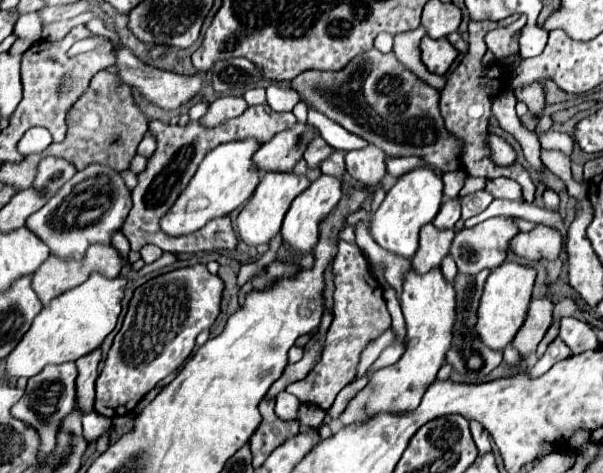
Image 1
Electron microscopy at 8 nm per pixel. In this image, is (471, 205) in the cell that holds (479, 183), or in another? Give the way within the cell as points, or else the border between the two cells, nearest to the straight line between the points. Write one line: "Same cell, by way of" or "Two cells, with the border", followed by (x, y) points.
Two cells, with the border (459, 198), (468, 196), (469, 194), (474, 194), (479, 190), (485, 189)

